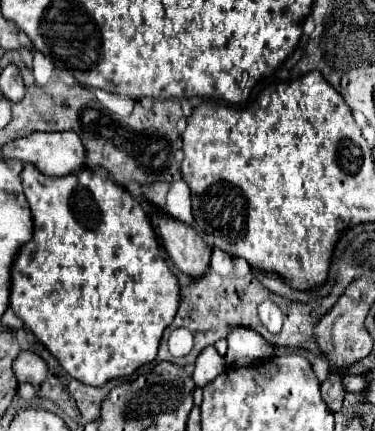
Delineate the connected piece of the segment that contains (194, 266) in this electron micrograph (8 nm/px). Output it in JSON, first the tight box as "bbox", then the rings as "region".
{"bbox":[155,215,211,277],"region":[[[167,215],[157,217],[155,225],[173,265],[181,273],[189,273],[189,277],[201,277],[209,267],[211,249],[195,229]]]}

